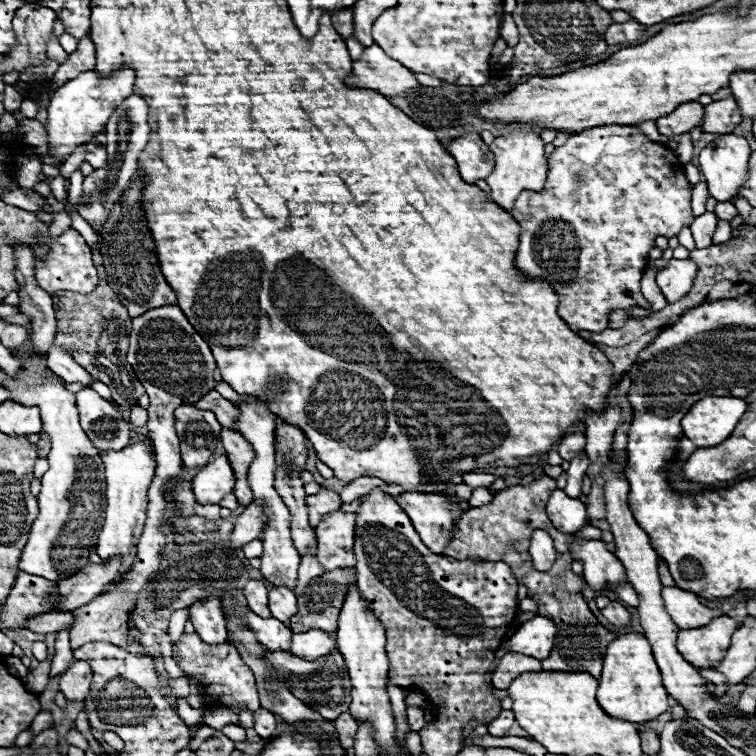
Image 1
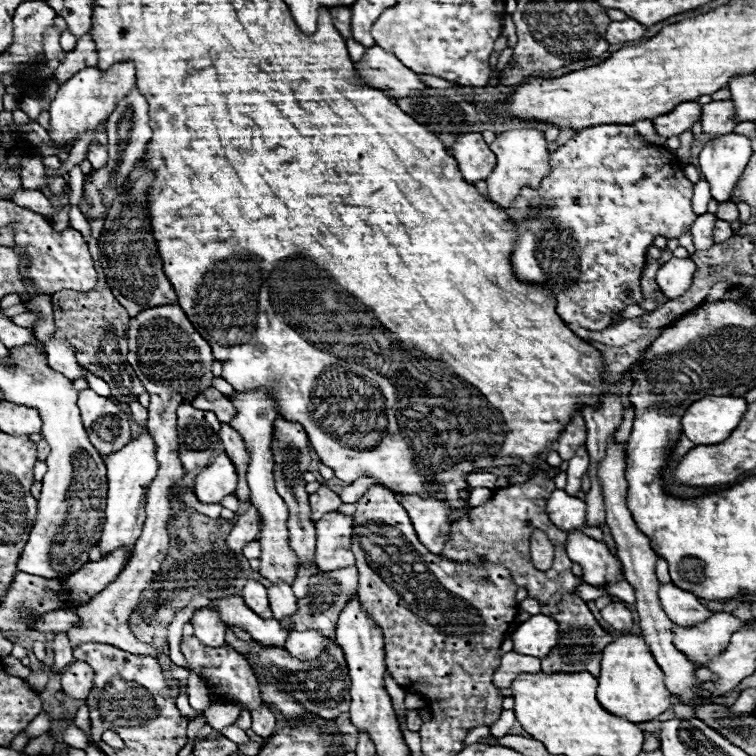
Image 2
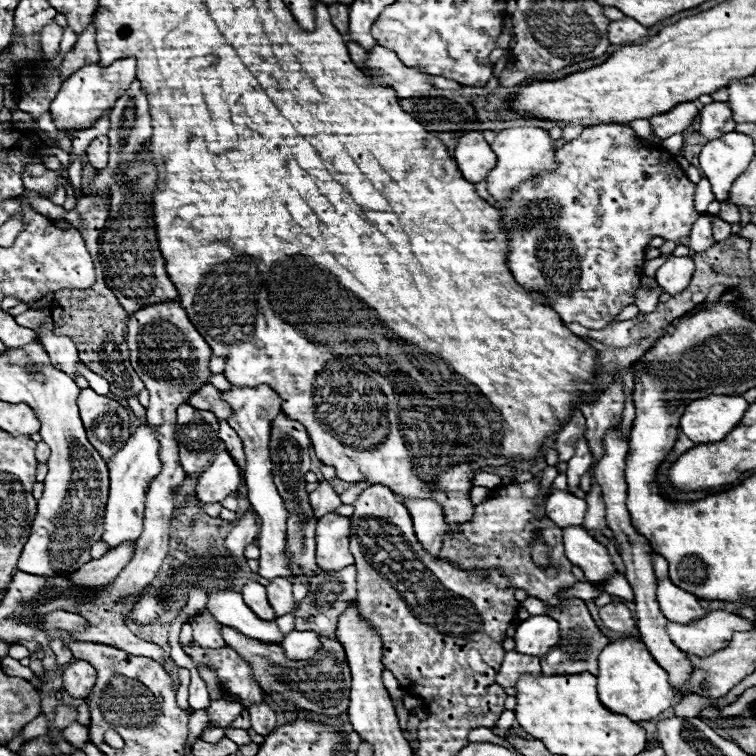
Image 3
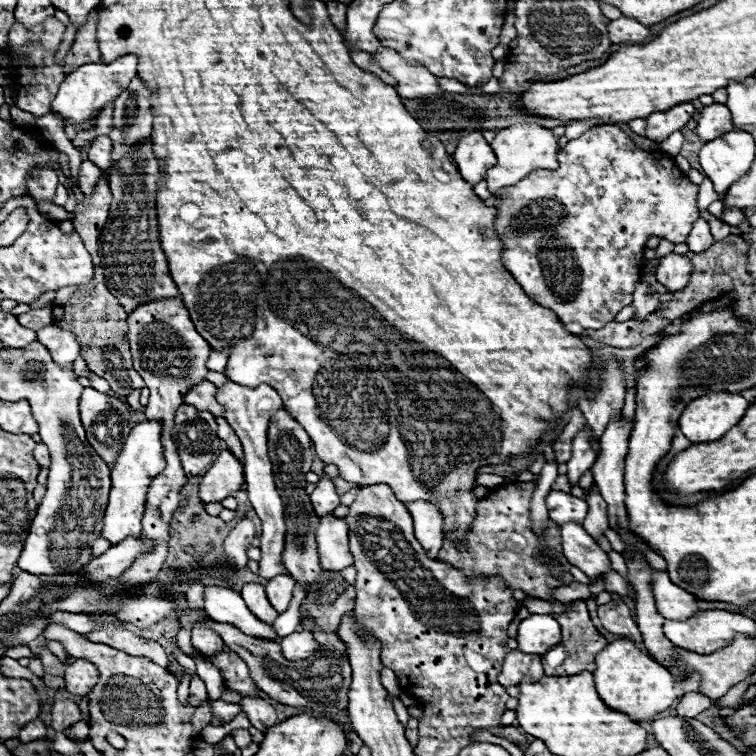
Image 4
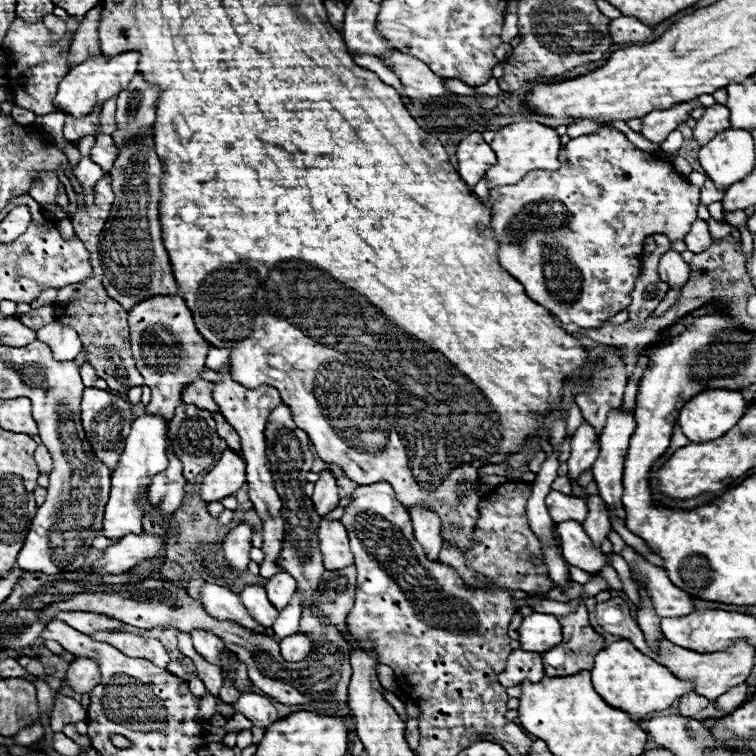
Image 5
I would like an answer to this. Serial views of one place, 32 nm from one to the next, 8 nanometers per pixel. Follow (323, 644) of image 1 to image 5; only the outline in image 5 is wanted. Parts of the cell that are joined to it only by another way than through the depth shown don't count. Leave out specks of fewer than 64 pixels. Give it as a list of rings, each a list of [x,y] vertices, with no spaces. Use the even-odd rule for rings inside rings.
[[[300,632],[286,636],[280,640],[280,652],[284,660],[300,662],[312,652],[312,640],[308,638],[308,634],[300,634]]]

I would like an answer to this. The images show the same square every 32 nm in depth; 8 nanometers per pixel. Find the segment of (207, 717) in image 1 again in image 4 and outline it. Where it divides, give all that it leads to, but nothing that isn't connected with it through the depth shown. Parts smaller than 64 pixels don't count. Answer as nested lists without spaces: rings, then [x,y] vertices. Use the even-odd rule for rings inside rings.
[[[221,699],[212,702],[212,715],[221,719],[223,724],[230,722],[240,712],[241,709],[237,703],[226,703]]]

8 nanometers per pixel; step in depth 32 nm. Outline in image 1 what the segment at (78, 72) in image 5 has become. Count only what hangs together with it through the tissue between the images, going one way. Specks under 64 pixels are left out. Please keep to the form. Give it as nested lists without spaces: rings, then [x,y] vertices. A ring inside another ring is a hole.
[[[124,68],[116,70],[108,78],[100,78],[90,70],[58,88],[48,104],[48,120],[46,120],[48,150],[50,150],[48,156],[52,156],[58,166],[62,166],[80,144],[86,144],[96,134],[104,132],[104,126],[112,116],[112,110],[116,110],[116,106],[120,106],[120,102],[128,98],[128,94],[132,94],[132,86],[134,86],[134,70]]]

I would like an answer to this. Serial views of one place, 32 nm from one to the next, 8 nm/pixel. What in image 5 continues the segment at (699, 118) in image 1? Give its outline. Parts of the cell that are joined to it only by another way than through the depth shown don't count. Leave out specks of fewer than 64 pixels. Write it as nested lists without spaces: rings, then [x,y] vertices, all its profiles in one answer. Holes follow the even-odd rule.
[[[676,104],[668,110],[654,110],[642,118],[644,126],[640,134],[650,142],[660,144],[662,140],[668,138],[670,132],[678,130],[678,126],[690,118],[692,110],[694,110],[692,104]]]

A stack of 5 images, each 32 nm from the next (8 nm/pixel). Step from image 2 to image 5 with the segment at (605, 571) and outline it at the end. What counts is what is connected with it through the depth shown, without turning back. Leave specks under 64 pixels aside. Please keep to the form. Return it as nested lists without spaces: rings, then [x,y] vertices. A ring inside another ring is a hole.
[[[560,522],[558,534],[562,542],[562,554],[568,564],[582,568],[590,576],[600,574],[600,570],[608,566],[606,554],[592,544],[580,522]]]

